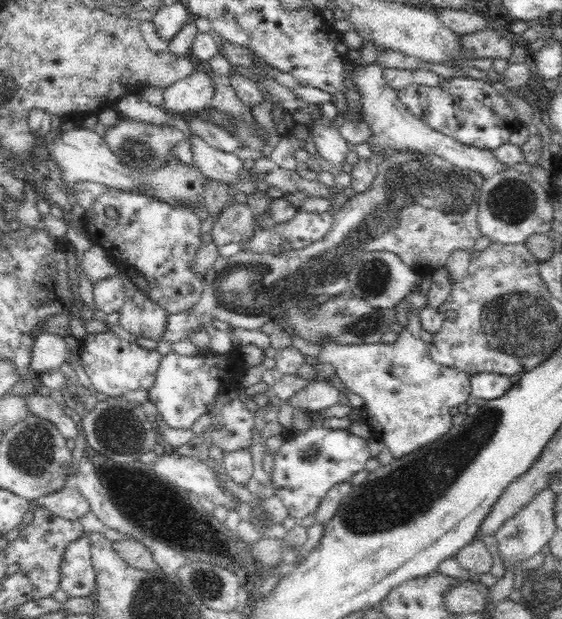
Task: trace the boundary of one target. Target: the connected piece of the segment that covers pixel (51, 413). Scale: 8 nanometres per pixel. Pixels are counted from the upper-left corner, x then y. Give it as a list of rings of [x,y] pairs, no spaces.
[[[28,394],[26,396],[30,413],[53,423],[59,428],[62,428],[63,436],[68,439],[74,439],[78,433],[78,427],[73,421],[73,418],[64,416],[60,406],[60,400],[52,394],[42,396],[38,394]]]

